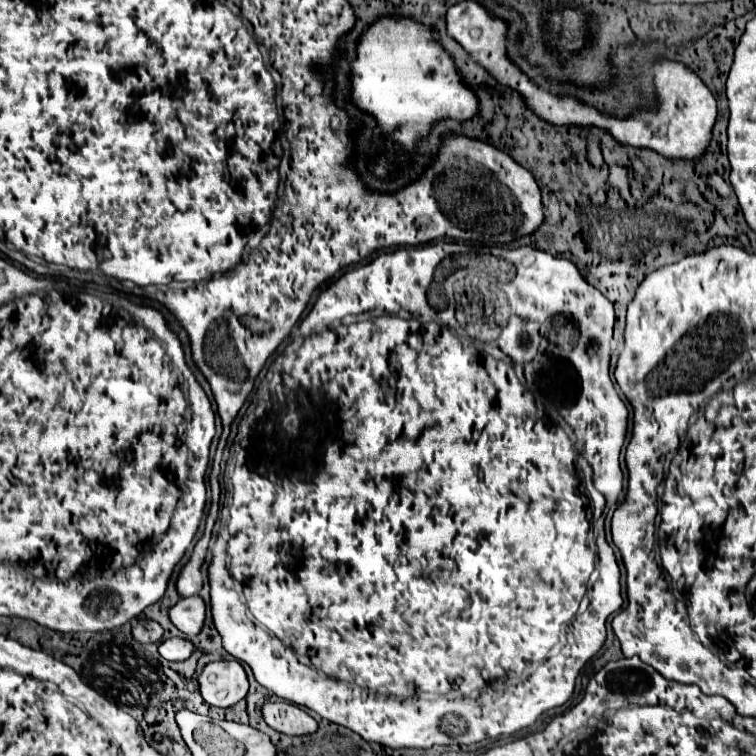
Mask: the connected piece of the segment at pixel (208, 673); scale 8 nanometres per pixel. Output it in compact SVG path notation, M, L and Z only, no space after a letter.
M237 659L209 663L199 677L199 685L203 699L215 707L233 707L249 691L247 673Z

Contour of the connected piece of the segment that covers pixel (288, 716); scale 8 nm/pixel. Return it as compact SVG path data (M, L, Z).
M285 701L265 703L263 719L275 731L291 735L291 737L313 735L319 729L317 721L311 715L307 715L301 707L297 707L293 703L285 703Z

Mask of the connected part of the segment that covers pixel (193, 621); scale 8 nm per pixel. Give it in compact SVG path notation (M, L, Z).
M199 595L193 597L183 597L175 607L171 607L169 617L173 621L173 625L185 633L187 637L197 635L203 625L205 625L205 617L207 617L207 605Z

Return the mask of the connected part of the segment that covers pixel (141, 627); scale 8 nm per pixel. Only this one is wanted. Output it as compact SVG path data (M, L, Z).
M137 619L133 625L133 637L139 643L159 643L163 639L163 627L153 619Z

